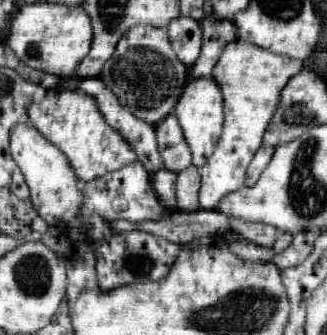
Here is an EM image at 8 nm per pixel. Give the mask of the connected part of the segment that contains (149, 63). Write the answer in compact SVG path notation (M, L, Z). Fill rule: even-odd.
M137 25L118 42L113 56L98 78L114 91L118 101L130 113L155 126L173 112L183 88L189 81L189 67L181 63L173 51L166 27Z

